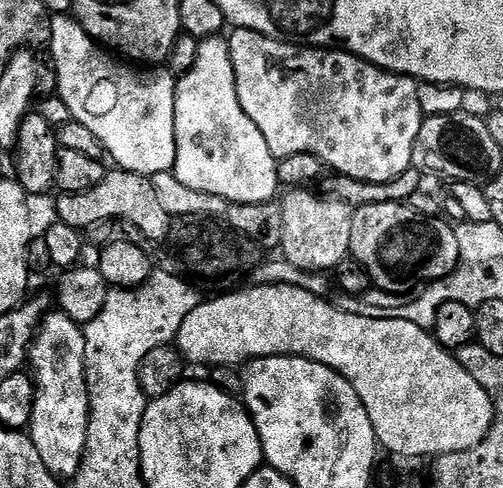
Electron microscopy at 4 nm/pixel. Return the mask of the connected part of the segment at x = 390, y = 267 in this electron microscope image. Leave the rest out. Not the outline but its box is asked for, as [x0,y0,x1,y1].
[350,202,460,292]

